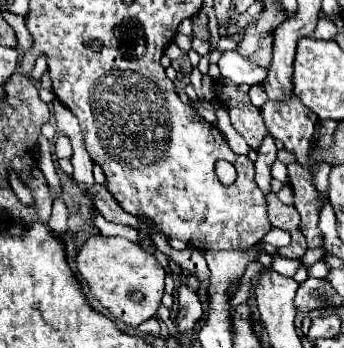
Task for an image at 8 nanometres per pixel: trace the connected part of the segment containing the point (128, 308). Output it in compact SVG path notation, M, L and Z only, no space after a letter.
M91 235L79 249L77 269L87 281L89 291L121 323L137 327L143 321L155 317L157 309L161 307L165 269L155 259L155 255L147 253L141 245L131 243L129 239Z

